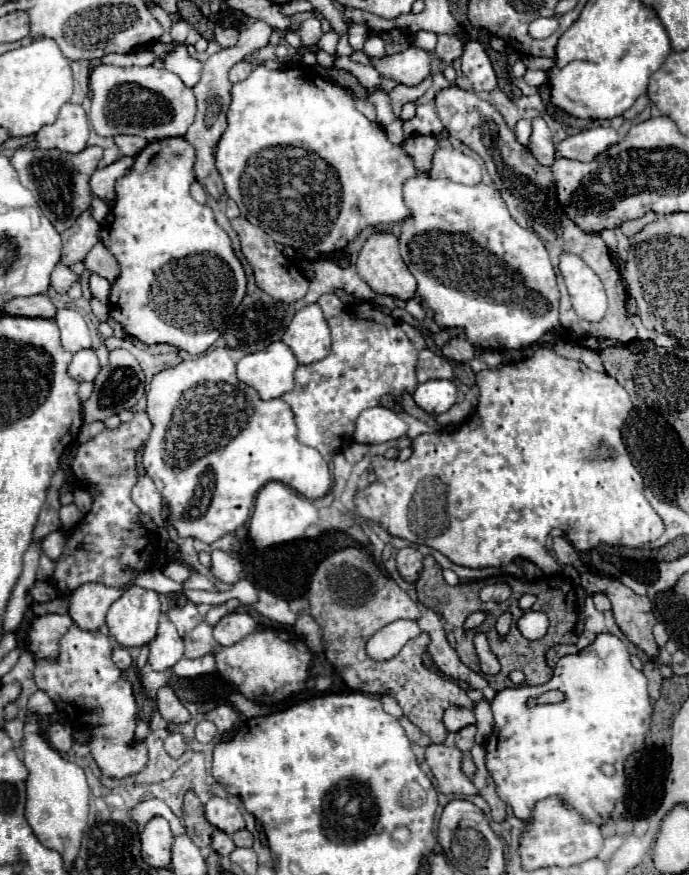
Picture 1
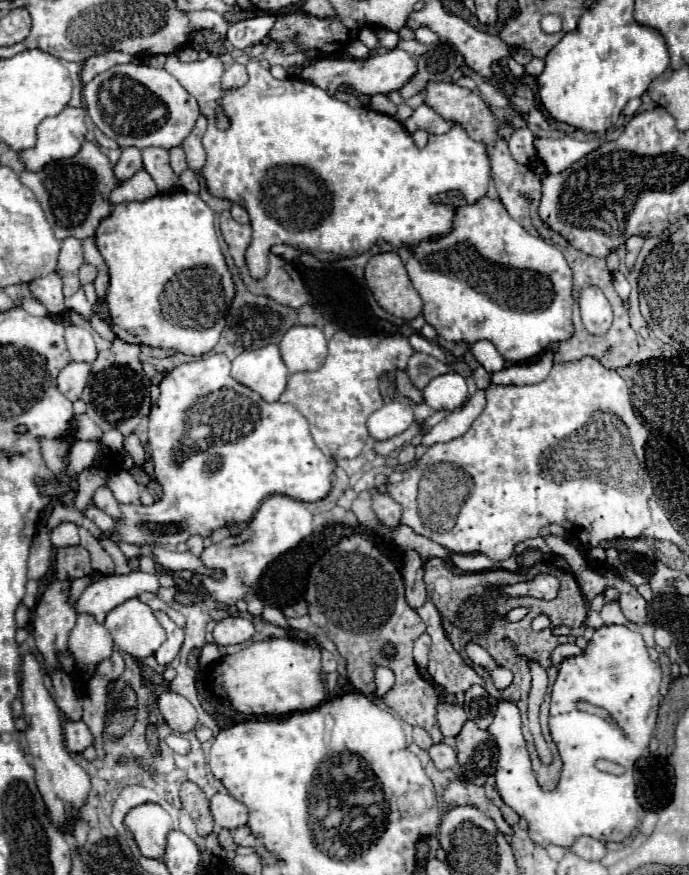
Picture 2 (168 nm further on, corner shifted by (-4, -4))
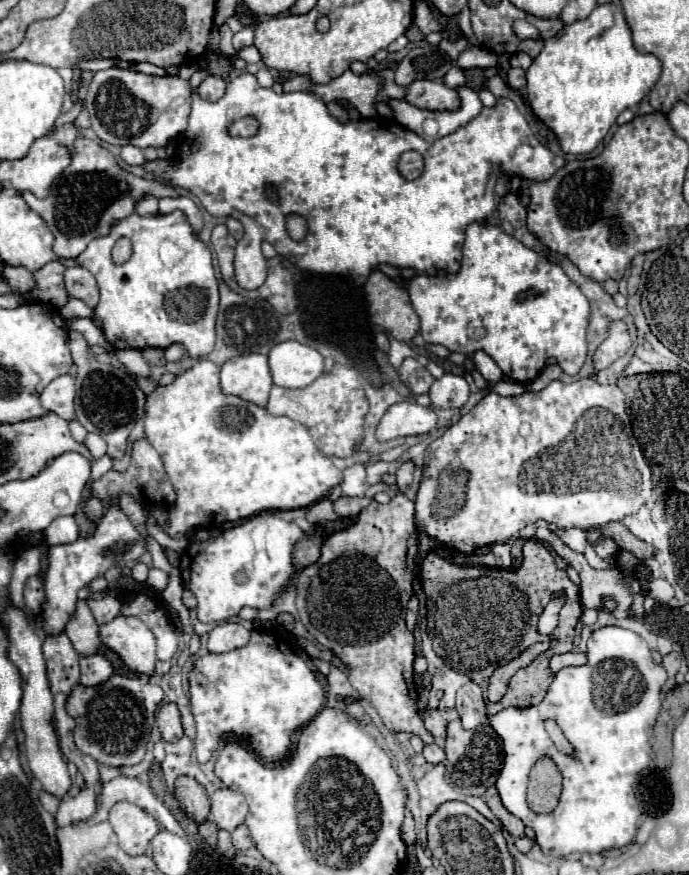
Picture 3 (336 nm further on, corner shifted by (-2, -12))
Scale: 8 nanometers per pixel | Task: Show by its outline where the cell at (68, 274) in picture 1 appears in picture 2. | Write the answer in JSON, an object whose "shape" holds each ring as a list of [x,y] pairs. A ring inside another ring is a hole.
{"shape":[[[56,272],[44,276],[44,278],[38,278],[36,282],[30,282],[28,284],[32,296],[36,300],[40,300],[46,310],[50,314],[60,314],[64,312],[64,296],[62,296],[62,280]]]}

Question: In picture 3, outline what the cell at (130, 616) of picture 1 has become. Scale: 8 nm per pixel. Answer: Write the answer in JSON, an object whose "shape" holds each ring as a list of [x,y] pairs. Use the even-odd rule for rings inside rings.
{"shape":[[[116,616],[112,622],[100,626],[100,638],[130,670],[148,676],[154,672],[156,638],[140,618]]]}

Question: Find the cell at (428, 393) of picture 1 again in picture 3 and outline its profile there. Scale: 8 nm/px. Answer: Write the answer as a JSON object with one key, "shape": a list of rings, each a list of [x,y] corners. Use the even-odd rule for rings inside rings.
{"shape":[[[444,374],[436,380],[428,392],[430,402],[436,410],[442,408],[462,408],[470,396],[468,382],[456,374]]]}

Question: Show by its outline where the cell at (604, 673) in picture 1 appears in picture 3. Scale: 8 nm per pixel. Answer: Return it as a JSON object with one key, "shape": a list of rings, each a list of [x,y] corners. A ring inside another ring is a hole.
{"shape":[[[606,626],[592,632],[592,636],[588,638],[586,656],[588,656],[588,662],[584,666],[562,668],[554,676],[554,682],[550,684],[548,694],[540,704],[524,710],[506,708],[490,716],[490,726],[502,738],[504,752],[506,752],[504,766],[496,780],[496,788],[502,798],[502,804],[510,814],[520,818],[526,826],[534,828],[536,844],[540,846],[540,850],[546,856],[556,856],[556,858],[570,858],[574,854],[584,854],[584,852],[596,854],[612,848],[624,848],[634,840],[638,830],[640,810],[638,810],[638,802],[632,786],[634,786],[636,774],[650,764],[648,730],[656,722],[656,716],[660,710],[660,690],[666,682],[666,670],[654,664],[650,648],[644,642],[644,638],[626,628]],[[544,720],[554,720],[562,728],[564,736],[576,750],[574,758],[560,754],[556,750],[554,742],[550,740],[544,728]],[[540,756],[550,756],[564,776],[560,802],[556,810],[552,810],[548,816],[532,814],[532,810],[526,806],[528,772],[532,762],[536,762]]]}

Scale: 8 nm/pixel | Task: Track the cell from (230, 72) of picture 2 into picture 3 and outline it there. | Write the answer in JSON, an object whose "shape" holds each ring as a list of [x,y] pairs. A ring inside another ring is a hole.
{"shape":[[[208,76],[208,78],[202,82],[202,86],[198,88],[198,94],[200,94],[202,98],[206,98],[208,102],[216,102],[216,100],[220,100],[220,98],[224,96],[226,88],[228,88],[228,80],[218,78],[218,76]]]}

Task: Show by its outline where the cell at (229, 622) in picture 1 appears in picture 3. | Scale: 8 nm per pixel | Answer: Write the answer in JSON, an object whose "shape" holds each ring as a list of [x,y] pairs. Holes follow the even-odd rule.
{"shape":[[[224,622],[218,624],[208,638],[208,650],[214,654],[222,654],[222,652],[232,652],[238,650],[242,646],[246,646],[250,642],[250,630],[244,628],[242,624],[236,622]]]}

